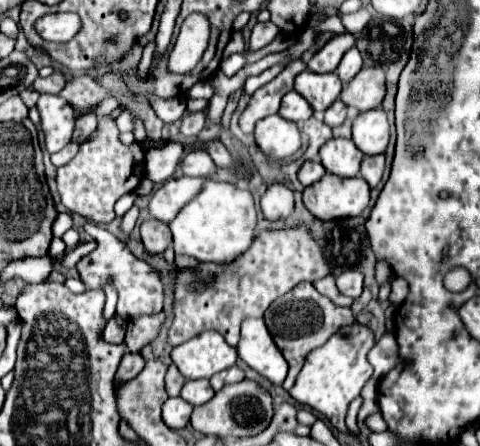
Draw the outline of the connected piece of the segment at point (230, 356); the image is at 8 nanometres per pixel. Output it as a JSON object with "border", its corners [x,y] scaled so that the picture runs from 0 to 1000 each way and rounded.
{"border":[[[433,740],[433,744],[421,744],[413,753],[388,762],[383,771],[367,776],[358,785],[358,807],[363,807],[363,816],[375,830],[375,839],[388,852],[408,852],[408,848],[438,848],[450,834],[463,834],[463,830],[488,821],[492,807],[496,807],[496,798],[492,798],[492,780],[483,780],[479,771],[471,771],[471,762],[463,758],[463,749]]]}

